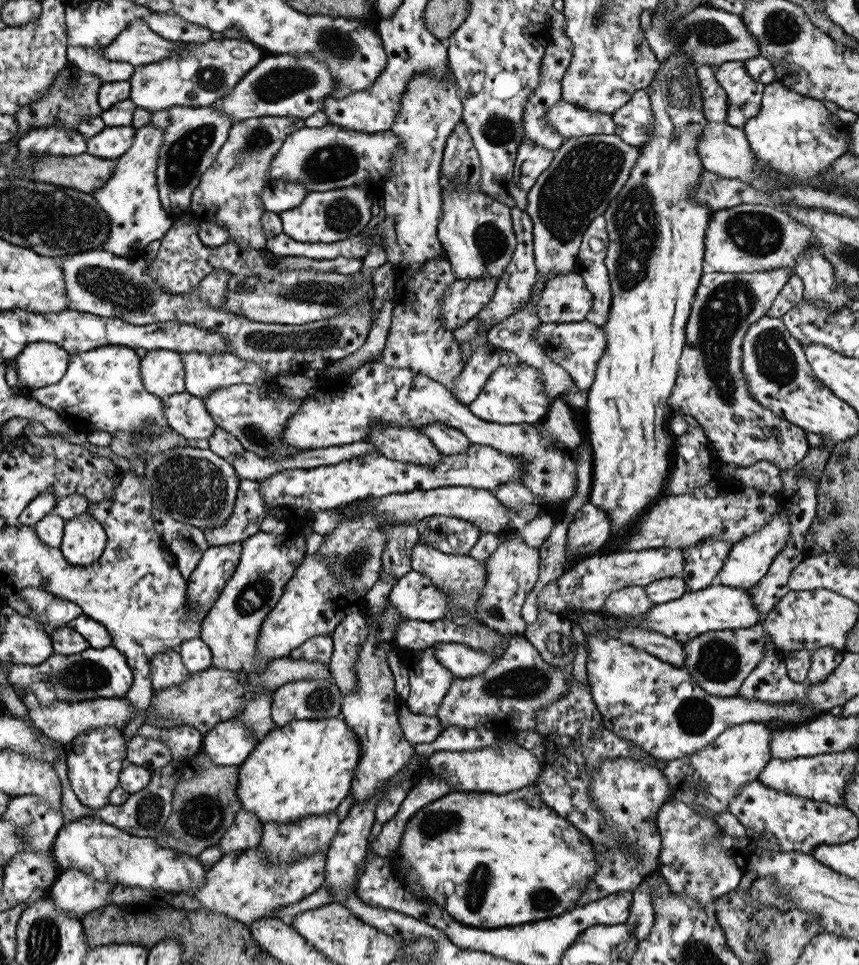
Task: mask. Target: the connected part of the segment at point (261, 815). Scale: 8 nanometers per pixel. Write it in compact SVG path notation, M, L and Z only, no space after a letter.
M343 714L328 720L295 720L281 727L276 726L240 765L236 797L242 803L242 809L256 815L263 824L282 824L296 822L305 816L328 815L349 796L360 755L357 734L346 726Z

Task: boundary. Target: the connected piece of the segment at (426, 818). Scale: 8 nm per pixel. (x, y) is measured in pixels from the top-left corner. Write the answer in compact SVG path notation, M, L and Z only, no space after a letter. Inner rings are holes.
M536 783L502 795L488 792L449 793L447 796L438 798L436 802L426 804L424 808L420 808L416 814L408 819L406 827L408 828L402 834L400 846L390 856L390 861L393 862L393 868L397 870L397 874L403 874L405 867L407 867L409 874L406 873L403 877L406 879L417 878L421 886L423 886L423 892L425 892L430 903L444 907L444 911L456 922L461 922L465 926L472 926L474 928L512 927L517 924L531 923L537 920L561 916L576 907L576 900L580 900L580 896L582 896L590 877L599 867L595 859L595 850L599 846L590 841L584 833L580 833L580 830L576 829L574 824L562 818L554 809L546 805L540 798L540 792L538 792Z

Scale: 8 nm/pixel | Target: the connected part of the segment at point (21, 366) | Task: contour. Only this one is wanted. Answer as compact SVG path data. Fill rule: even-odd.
M30 343L16 356L17 380L20 385L33 388L56 384L68 370L70 358L58 344Z

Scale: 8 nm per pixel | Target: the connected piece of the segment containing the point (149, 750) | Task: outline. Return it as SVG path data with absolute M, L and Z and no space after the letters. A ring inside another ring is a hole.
M134 735L125 743L126 761L151 772L162 769L174 760L163 740L150 740Z

